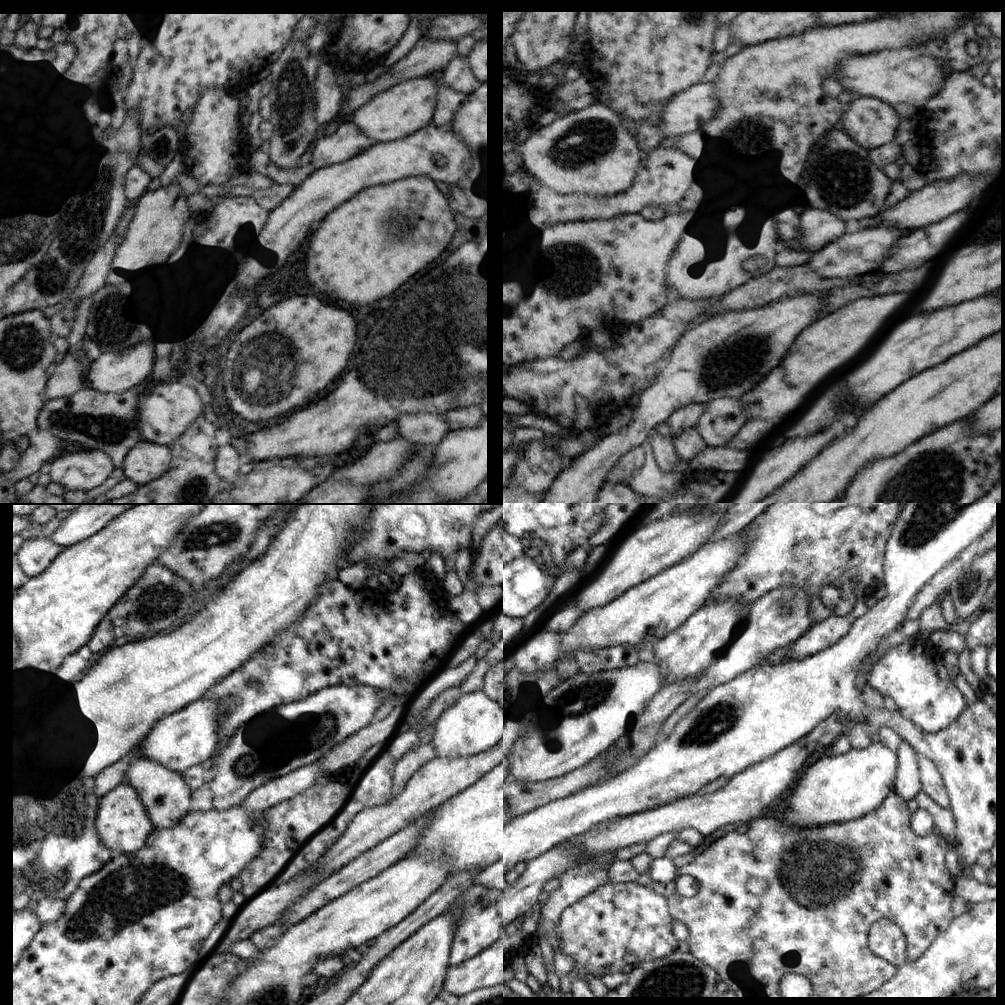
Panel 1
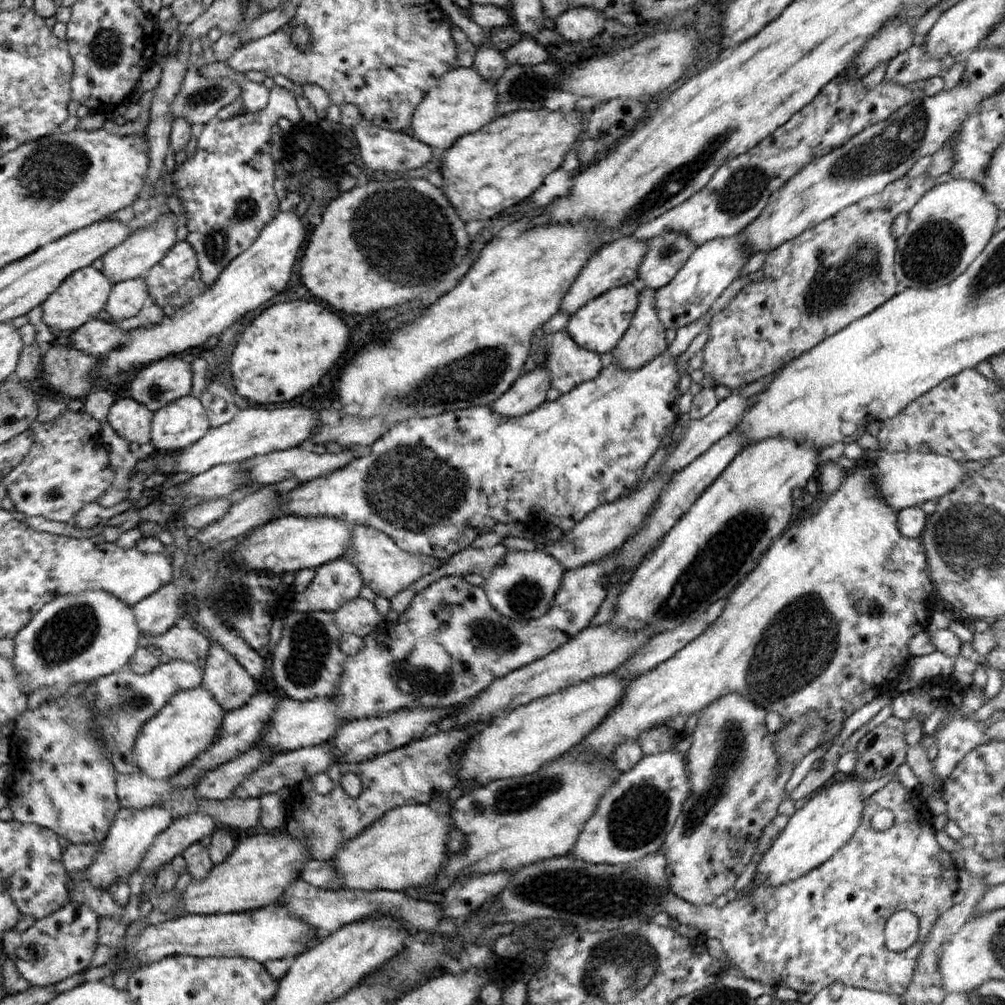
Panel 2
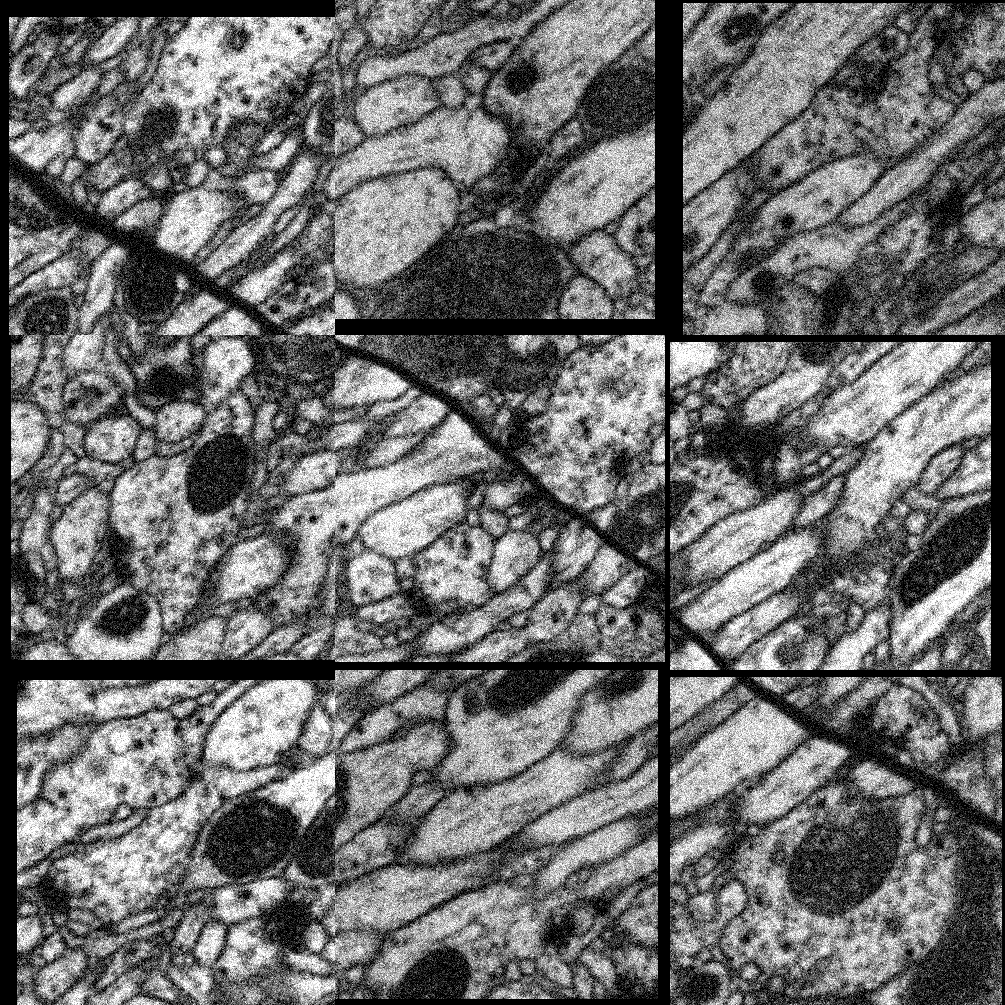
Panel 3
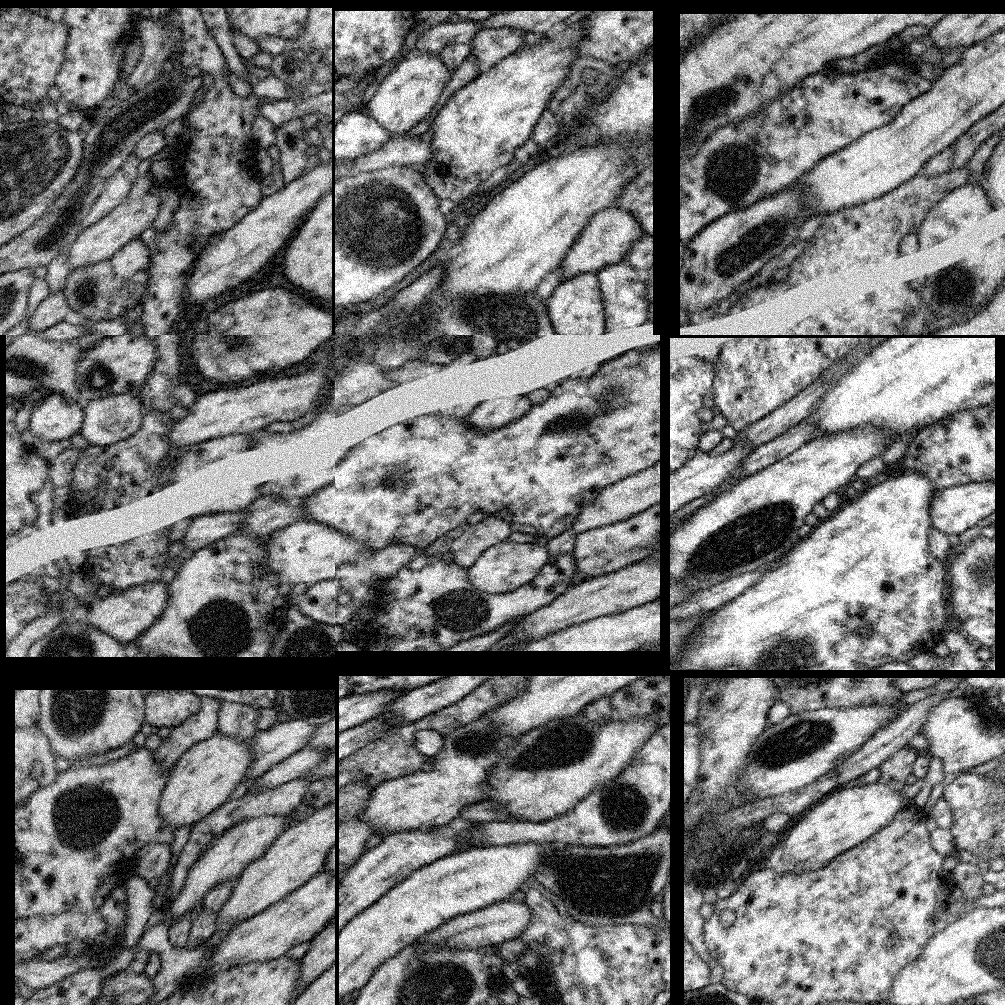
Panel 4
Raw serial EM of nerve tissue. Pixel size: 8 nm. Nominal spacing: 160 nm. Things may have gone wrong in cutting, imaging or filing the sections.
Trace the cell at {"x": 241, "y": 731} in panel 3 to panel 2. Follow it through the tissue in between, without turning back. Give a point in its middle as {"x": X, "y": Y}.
{"x": 191, "y": 724}

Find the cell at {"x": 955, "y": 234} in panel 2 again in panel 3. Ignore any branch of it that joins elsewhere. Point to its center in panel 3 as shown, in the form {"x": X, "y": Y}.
{"x": 994, "y": 224}

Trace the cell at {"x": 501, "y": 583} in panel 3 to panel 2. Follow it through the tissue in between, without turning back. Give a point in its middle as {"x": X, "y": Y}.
{"x": 523, "y": 590}

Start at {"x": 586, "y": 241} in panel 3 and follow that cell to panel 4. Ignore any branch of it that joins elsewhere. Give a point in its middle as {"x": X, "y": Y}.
{"x": 623, "y": 289}

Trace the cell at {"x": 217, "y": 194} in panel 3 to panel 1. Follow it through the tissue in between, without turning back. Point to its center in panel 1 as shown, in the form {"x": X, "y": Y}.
{"x": 156, "y": 231}

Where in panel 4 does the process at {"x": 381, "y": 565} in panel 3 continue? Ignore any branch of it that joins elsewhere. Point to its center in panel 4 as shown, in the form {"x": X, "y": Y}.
{"x": 329, "y": 603}

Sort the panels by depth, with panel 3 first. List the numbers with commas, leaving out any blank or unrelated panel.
3, 1, 4, 2

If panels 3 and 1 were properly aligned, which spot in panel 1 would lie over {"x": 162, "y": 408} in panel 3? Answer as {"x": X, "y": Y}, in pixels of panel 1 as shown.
{"x": 130, "y": 449}

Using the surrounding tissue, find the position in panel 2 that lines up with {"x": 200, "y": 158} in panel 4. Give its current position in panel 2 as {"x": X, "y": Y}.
{"x": 220, "y": 168}

